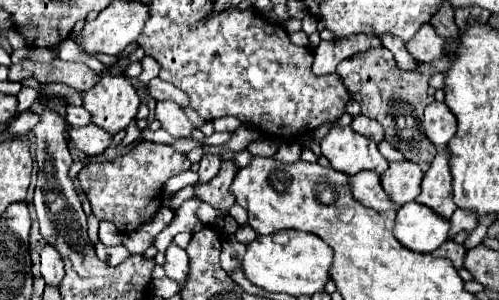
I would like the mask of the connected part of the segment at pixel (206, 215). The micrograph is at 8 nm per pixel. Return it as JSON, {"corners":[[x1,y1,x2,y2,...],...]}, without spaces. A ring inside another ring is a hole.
{"corners":[[202,204,198,208,198,218,204,224,212,224,213,221,217,220,220,217,218,210,212,208,210,204]]}

